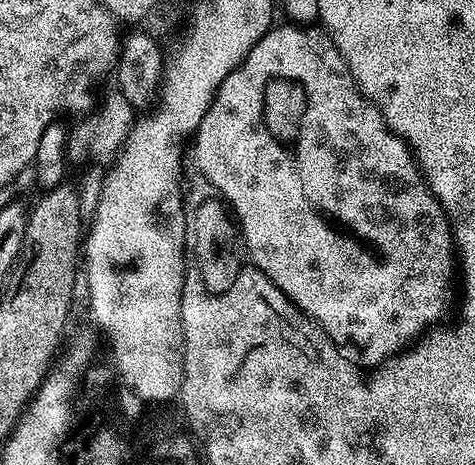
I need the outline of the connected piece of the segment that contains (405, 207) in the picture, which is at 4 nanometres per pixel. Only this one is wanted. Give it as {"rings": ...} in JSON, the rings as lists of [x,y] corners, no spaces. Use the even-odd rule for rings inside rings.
{"rings":[[[290,22],[284,24],[283,28],[278,28],[278,26],[271,27],[270,31],[264,34],[264,38],[260,38],[260,42],[256,42],[256,46],[252,46],[252,50],[246,56],[246,60],[239,68],[232,70],[232,74],[228,74],[228,78],[224,78],[224,82],[218,87],[218,92],[238,92],[238,90],[280,90],[280,92],[268,92],[268,94],[272,94],[274,100],[282,100],[282,102],[280,102],[282,108],[280,108],[280,110],[274,110],[274,116],[280,114],[280,124],[282,124],[282,126],[280,126],[282,132],[280,132],[280,136],[276,136],[276,138],[280,138],[280,142],[282,142],[282,140],[288,142],[290,136],[292,136],[292,142],[298,142],[298,144],[300,144],[300,130],[304,130],[304,156],[280,156],[280,158],[214,158],[214,107],[210,104],[208,110],[204,114],[204,118],[200,122],[198,131],[192,140],[192,148],[194,144],[194,156],[198,159],[198,166],[196,166],[196,168],[199,173],[211,180],[212,184],[215,186],[217,195],[225,201],[229,211],[236,217],[236,224],[240,229],[241,239],[243,241],[246,239],[246,248],[250,251],[251,258],[254,259],[251,260],[253,267],[260,269],[260,271],[263,272],[263,274],[265,274],[268,279],[271,280],[271,282],[273,282],[273,284],[275,284],[275,286],[278,287],[297,308],[299,308],[300,311],[305,312],[311,320],[315,320],[315,322],[328,334],[330,341],[334,343],[337,348],[342,349],[344,358],[348,358],[348,362],[357,364],[359,369],[372,370],[381,364],[383,360],[389,359],[391,356],[395,355],[399,349],[409,345],[416,337],[425,333],[432,325],[435,325],[439,321],[437,319],[441,316],[442,311],[445,310],[446,295],[450,292],[450,274],[453,270],[455,273],[456,270],[454,238],[450,235],[450,222],[446,219],[446,214],[443,212],[441,206],[438,205],[438,199],[430,193],[430,187],[426,185],[426,180],[422,177],[422,171],[418,168],[418,164],[415,162],[414,155],[410,152],[410,148],[403,140],[401,140],[401,138],[399,138],[399,136],[396,135],[396,133],[391,132],[390,129],[387,128],[384,118],[378,113],[378,109],[375,108],[357,88],[355,88],[354,79],[350,76],[350,71],[344,62],[344,58],[340,54],[340,50],[336,50],[336,46],[330,41],[330,38],[326,35],[325,31],[318,26],[295,26]],[[286,90],[302,90],[302,92],[296,92],[298,96],[292,96],[292,98],[296,98],[296,100],[294,100],[296,106],[294,106],[292,112],[290,112],[290,108],[288,108],[288,104],[290,104],[288,98],[290,98],[290,96],[288,96]]]}

